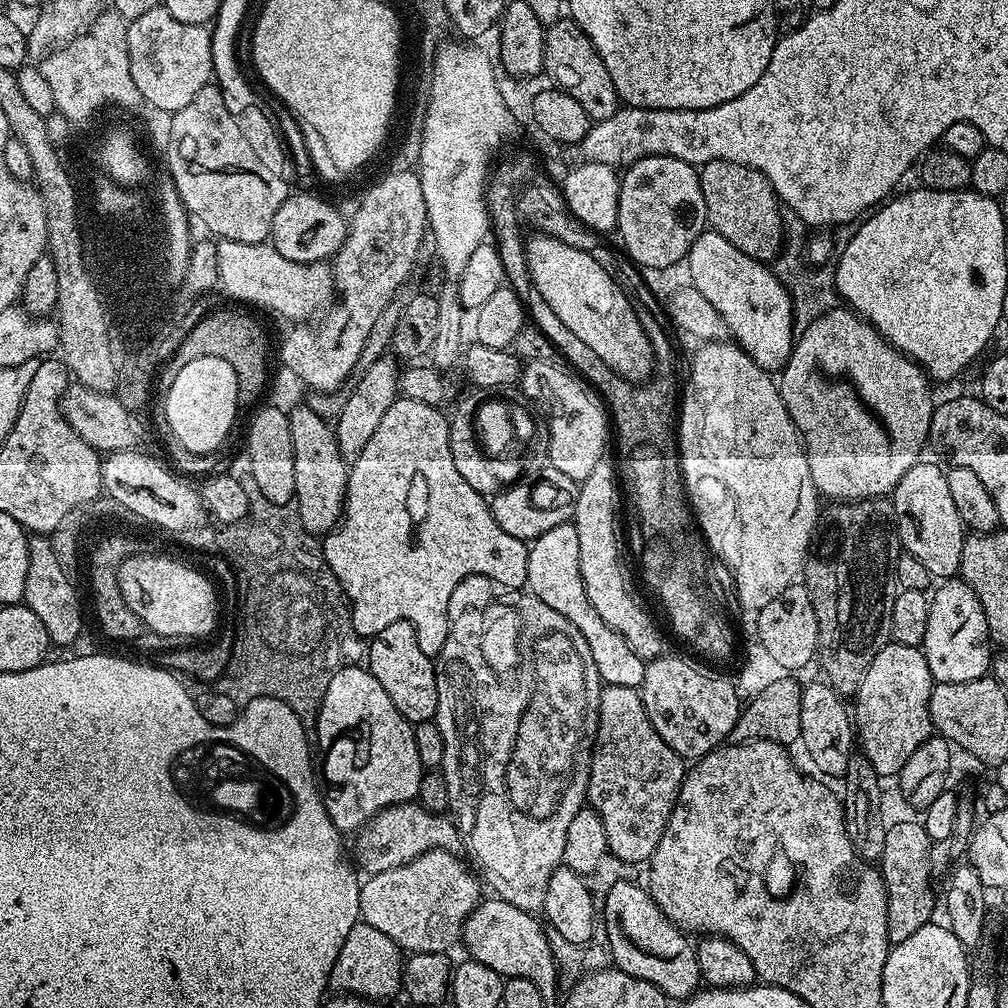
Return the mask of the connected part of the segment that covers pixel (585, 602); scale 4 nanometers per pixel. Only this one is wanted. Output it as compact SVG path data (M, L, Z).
M575 523L554 526L554 530L546 530L546 534L531 541L526 588L531 595L546 602L550 610L558 610L558 614L562 614L562 618L571 622L582 638L586 638L586 646L590 646L590 654L594 654L594 666L598 666L598 674L605 685L639 689L644 681L646 661L638 658L638 654L626 646L626 638L622 638L622 634L610 630L610 626L598 618L598 610L594 610L594 606L590 606L590 598L586 598L586 586L578 566L578 530Z

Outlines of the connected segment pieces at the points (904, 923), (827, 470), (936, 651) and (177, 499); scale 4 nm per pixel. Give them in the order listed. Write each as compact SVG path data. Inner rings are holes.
M900 820L886 827L886 846L878 862L880 874L884 878L884 889L888 891L888 943L901 944L917 930L922 930L933 919L932 911L938 908L938 896L932 893L932 848L934 841L928 837L923 823L916 820Z
M846 306L832 308L824 315L820 315L807 328L801 331L793 345L790 358L781 369L778 378L778 387L783 404L790 414L791 420L801 433L804 443L804 452L807 454L807 465L810 466L810 474L814 479L817 491L823 496L830 496L840 502L851 502L854 500L879 499L891 495L902 475L910 470L910 466L919 463L920 452L929 441L929 428L932 421L935 399L932 400L932 386L927 373L915 360L909 359L903 352L897 351L888 341L880 335L880 332L869 324L867 320Z
M948 578L941 584L944 585L940 589L937 587L928 601L930 619L926 621L926 638L922 645L933 681L936 684L957 684L989 675L994 648L978 594L959 578Z
M144 450L109 452L100 466L100 483L106 496L125 506L128 514L168 532L188 532L206 520L201 493L196 492L163 459L155 460Z

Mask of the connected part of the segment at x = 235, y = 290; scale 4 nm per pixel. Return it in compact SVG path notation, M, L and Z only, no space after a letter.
M220 240L217 248L217 278L219 287L224 288L228 296L236 300L245 300L248 304L261 304L272 312L292 320L288 322L304 322L315 308L323 309L331 305L334 300L334 272L327 263L305 264L303 262L290 262L290 258L282 258L278 250L271 243L247 244L233 240Z

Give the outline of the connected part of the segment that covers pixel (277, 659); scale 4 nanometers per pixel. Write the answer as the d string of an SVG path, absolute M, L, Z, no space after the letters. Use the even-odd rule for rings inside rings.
M263 498L257 501L257 504L256 501L249 503L248 515L239 524L217 527L217 532L204 544L208 551L205 553L217 552L228 559L226 564L234 577L239 606L244 610L240 637L232 641L232 648L240 648L240 656L244 656L244 668L240 668L240 672L224 672L215 681L214 688L226 694L226 698L234 698L238 706L263 696L281 700L294 710L305 730L312 730L316 727L316 715L330 678L343 668L357 667L365 659L366 644L354 630L348 598L326 562L321 541L302 526L300 513L286 504L275 504Z

